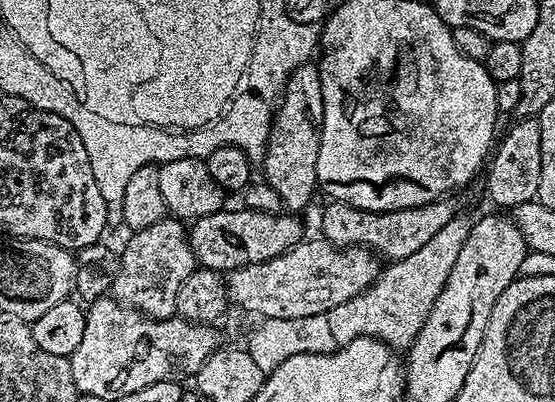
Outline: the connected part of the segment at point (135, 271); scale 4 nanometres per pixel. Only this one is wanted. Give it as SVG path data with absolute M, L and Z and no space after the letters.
M164 218L153 222L153 226L132 231L130 235L123 252L121 248L118 253L119 273L111 283L114 299L155 320L174 317L177 290L181 290L181 282L185 282L185 278L189 278L189 274L197 267L184 221Z

